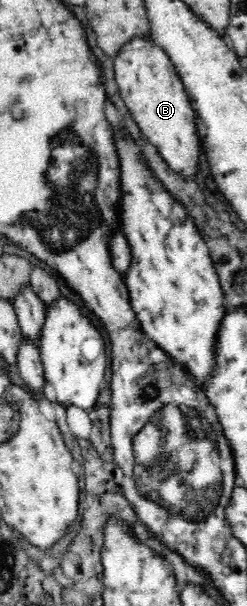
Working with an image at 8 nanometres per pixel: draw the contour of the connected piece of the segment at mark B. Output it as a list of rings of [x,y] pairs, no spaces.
[[[150,35],[129,40],[114,58],[114,75],[119,86],[121,99],[131,113],[133,122],[137,123],[145,138],[153,144],[173,172],[178,172],[183,178],[193,180],[199,172],[199,153],[203,151],[200,136],[195,122],[195,111],[189,101],[186,89],[179,78],[169,55],[159,48]]]

